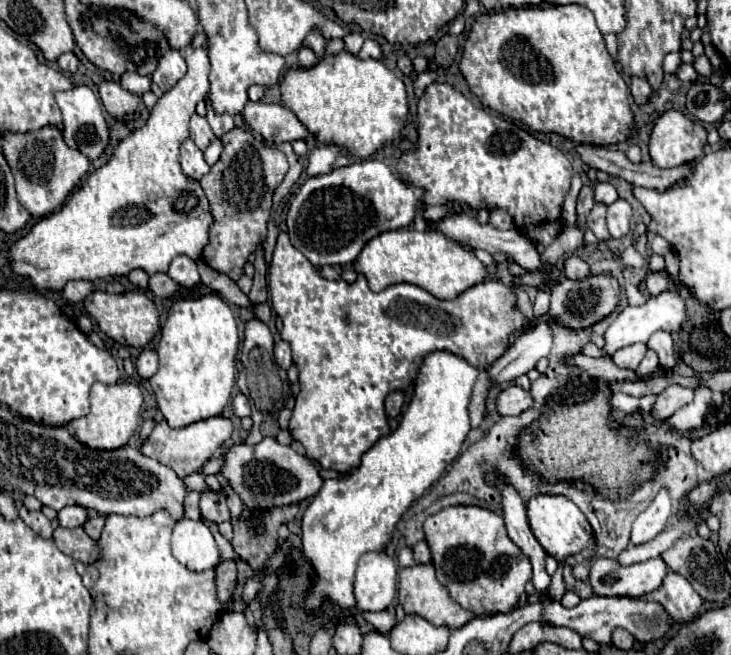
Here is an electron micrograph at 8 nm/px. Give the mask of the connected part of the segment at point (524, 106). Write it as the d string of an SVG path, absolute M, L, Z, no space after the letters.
M585 6L509 8L499 14L477 16L465 42L461 72L481 104L545 134L555 132L575 142L609 146L629 140L637 130L629 106L629 88L605 48L603 34L595 24L593 14Z

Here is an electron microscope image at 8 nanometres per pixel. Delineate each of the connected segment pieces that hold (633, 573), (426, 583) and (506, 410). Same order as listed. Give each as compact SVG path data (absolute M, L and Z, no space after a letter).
M597 558L589 570L589 582L597 596L633 596L639 598L657 590L667 574L661 558L623 566L617 558Z
M415 564L409 568L403 568L399 574L399 602L403 604L407 614L417 614L431 622L433 626L449 626L449 628L461 628L473 618L483 618L479 614L473 614L469 610L463 610L451 596L449 590L435 578L433 564Z
M517 384L507 386L497 398L497 410L503 416L519 416L521 412L533 406L533 396L529 390L523 390Z

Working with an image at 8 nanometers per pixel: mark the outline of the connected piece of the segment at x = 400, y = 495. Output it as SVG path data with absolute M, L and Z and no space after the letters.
M433 352L423 360L419 376L415 380L415 394L403 414L403 420L395 432L383 436L373 444L371 450L363 454L361 466L355 468L345 480L325 480L321 490L315 494L313 502L307 506L303 520L301 520L301 552L305 560L313 566L313 582L307 588L307 594L301 606L307 612L323 614L327 606L337 606L343 614L349 616L355 610L355 596L353 596L353 576L357 570L357 560L365 552L383 552L391 542L391 534L403 516L403 512L411 506L415 498L419 498L453 462L459 454L465 436L469 434L469 416L467 404L471 396L473 382L479 370L469 366L465 360L451 352Z

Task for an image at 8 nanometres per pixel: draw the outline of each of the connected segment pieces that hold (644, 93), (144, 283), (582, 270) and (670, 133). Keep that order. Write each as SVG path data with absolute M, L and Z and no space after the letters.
M633 76L633 78L631 78L631 94L633 94L635 102L639 102L639 104L647 102L647 98L649 98L649 94L651 94L649 82L647 82L647 80L641 80L639 76Z
M133 270L133 272L129 272L127 278L131 284L135 284L141 290L147 290L147 286L149 286L149 274L145 270Z
M579 256L565 258L563 270L565 270L565 276L571 278L571 280L583 280L583 278L589 276L589 266Z
M679 110L665 112L649 142L649 154L659 168L675 168L685 162L701 158L707 146L707 130L701 122L685 116Z

